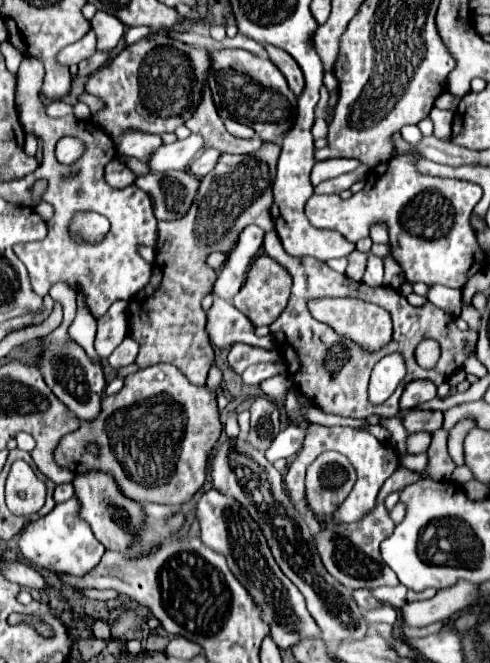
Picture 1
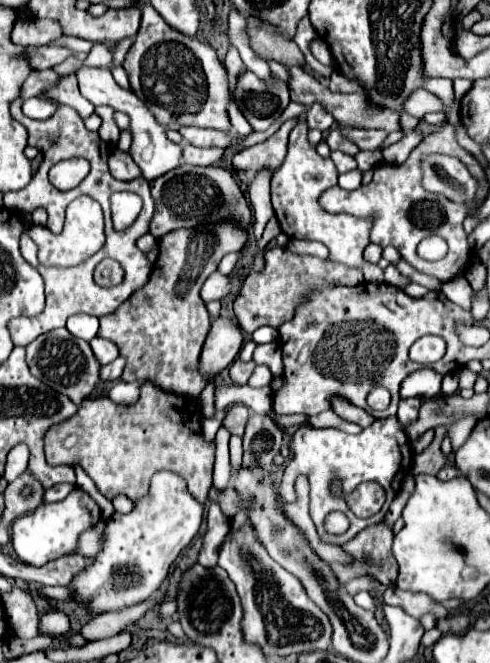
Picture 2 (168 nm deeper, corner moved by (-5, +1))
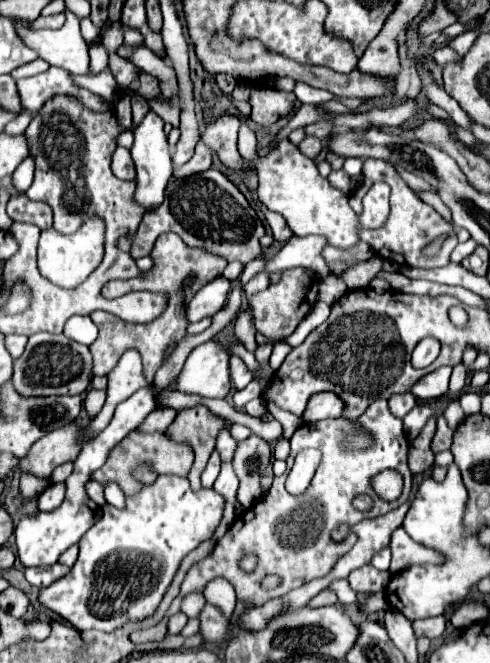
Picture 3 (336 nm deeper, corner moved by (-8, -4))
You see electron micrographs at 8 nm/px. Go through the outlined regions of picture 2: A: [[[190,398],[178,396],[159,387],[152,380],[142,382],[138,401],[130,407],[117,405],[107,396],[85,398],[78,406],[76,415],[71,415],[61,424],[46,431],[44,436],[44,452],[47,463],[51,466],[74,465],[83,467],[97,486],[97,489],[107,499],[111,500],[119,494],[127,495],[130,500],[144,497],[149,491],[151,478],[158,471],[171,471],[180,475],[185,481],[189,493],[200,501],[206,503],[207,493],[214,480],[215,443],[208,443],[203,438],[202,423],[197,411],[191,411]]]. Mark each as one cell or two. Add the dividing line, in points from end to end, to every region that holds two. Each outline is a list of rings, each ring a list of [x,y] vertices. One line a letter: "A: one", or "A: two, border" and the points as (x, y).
A: one

